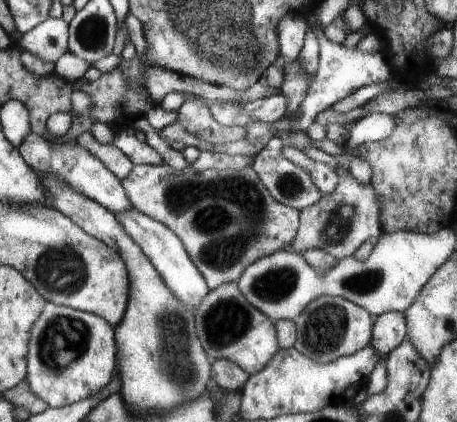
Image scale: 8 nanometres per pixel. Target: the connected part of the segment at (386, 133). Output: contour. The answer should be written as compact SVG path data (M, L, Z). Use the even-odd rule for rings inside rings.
M373 113L366 115L351 126L350 141L355 147L363 142L384 140L390 137L397 125L396 117L391 114Z

